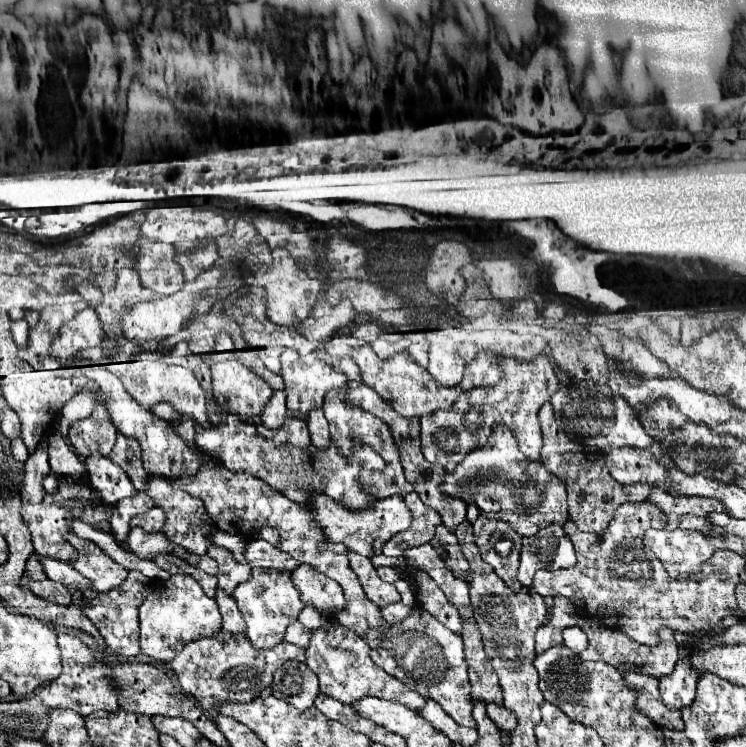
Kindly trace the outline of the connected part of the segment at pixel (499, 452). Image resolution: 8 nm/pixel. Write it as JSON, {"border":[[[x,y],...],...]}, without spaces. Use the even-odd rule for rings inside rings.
{"border":[[[496,426],[492,436],[488,438],[488,444],[470,452],[460,462],[460,466],[454,474],[446,474],[444,484],[440,484],[440,488],[444,488],[444,492],[448,492],[448,496],[460,496],[460,500],[466,500],[468,504],[474,504],[474,496],[478,492],[490,494],[500,504],[500,512],[496,512],[496,518],[506,520],[520,536],[530,536],[548,524],[564,524],[568,520],[564,482],[560,482],[554,474],[550,474],[540,462],[526,460],[526,456],[518,450],[516,438],[504,426]],[[488,474],[496,474],[496,478],[486,484],[480,484],[480,486],[470,485],[470,478],[488,476]],[[518,484],[522,484],[526,490],[516,488]],[[522,490],[526,492],[524,496],[522,496]],[[542,506],[544,506],[544,512],[538,512],[538,508],[542,508]]]}

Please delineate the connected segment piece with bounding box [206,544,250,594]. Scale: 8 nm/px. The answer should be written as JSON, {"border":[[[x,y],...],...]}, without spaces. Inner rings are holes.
{"border":[[[212,544],[212,548],[208,548],[206,554],[208,554],[212,560],[218,562],[218,568],[220,568],[220,572],[218,572],[218,588],[226,590],[228,594],[232,594],[234,588],[236,588],[240,582],[244,582],[244,580],[250,578],[250,566],[236,562],[230,550]]]}

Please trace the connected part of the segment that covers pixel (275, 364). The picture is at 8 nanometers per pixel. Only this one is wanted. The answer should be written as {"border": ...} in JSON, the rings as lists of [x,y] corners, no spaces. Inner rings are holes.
{"border":[[[276,346],[276,348],[258,348],[258,358],[264,362],[264,366],[276,374],[280,374],[280,354],[284,348]]]}

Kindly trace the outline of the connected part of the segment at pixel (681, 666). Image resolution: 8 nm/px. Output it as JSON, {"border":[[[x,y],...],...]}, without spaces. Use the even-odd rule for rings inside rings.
{"border":[[[688,656],[680,658],[674,672],[660,678],[660,696],[670,708],[690,706],[696,696],[696,684],[702,674],[692,668]]]}

